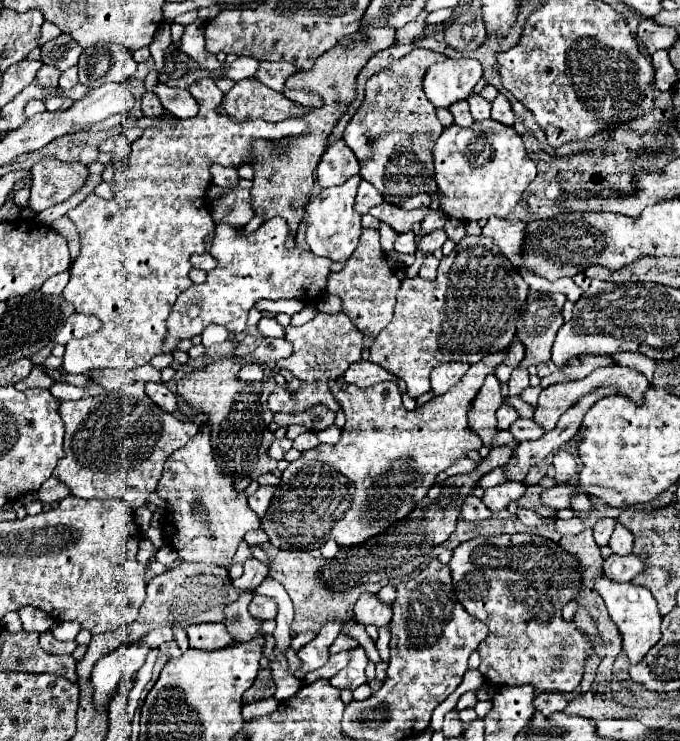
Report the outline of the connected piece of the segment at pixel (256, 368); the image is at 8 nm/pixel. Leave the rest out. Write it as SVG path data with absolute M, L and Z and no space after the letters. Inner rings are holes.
M247 363L239 371L239 377L243 381L261 381L263 379L263 367L259 363Z

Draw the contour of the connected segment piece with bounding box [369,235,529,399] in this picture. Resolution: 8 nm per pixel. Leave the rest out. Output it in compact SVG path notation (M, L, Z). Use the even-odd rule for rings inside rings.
M483 235L479 237L463 237L451 255L443 257L439 261L437 279L427 281L417 277L405 279L397 291L397 305L395 315L391 323L377 335L375 343L371 345L371 357L369 361L381 365L385 371L393 373L395 377L403 379L407 385L409 397L417 399L419 395L431 391L429 385L429 373L433 367L453 361L451 357L457 357L455 347L467 347L467 363L477 363L487 353L501 351L507 347L515 337L515 325L521 313L521 305L525 303L529 293L529 285L523 281L523 277L515 271L513 263L501 255L499 247L493 243L493 239L487 239Z

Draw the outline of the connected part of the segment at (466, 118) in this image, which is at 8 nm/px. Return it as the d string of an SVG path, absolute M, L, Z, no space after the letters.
M467 101L453 103L453 107L449 107L449 111L453 113L453 117L455 117L455 123L457 123L457 125L461 125L461 127L469 127L469 125L473 123L473 117L471 117L469 103L467 103Z

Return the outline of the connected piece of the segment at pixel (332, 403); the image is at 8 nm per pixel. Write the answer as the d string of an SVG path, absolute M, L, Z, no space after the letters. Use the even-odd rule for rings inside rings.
M319 312L315 319L301 327L285 327L285 339L293 345L290 357L276 362L278 369L287 369L303 383L303 389L299 393L291 393L285 387L277 387L275 393L269 397L269 409L273 413L277 411L303 411L311 405L325 405L331 411L339 411L339 403L333 399L331 391L327 389L329 379L337 379L337 375L343 375L347 367L355 361L361 361L361 349L363 349L363 335L359 329L353 327L349 317L345 313L327 315Z

